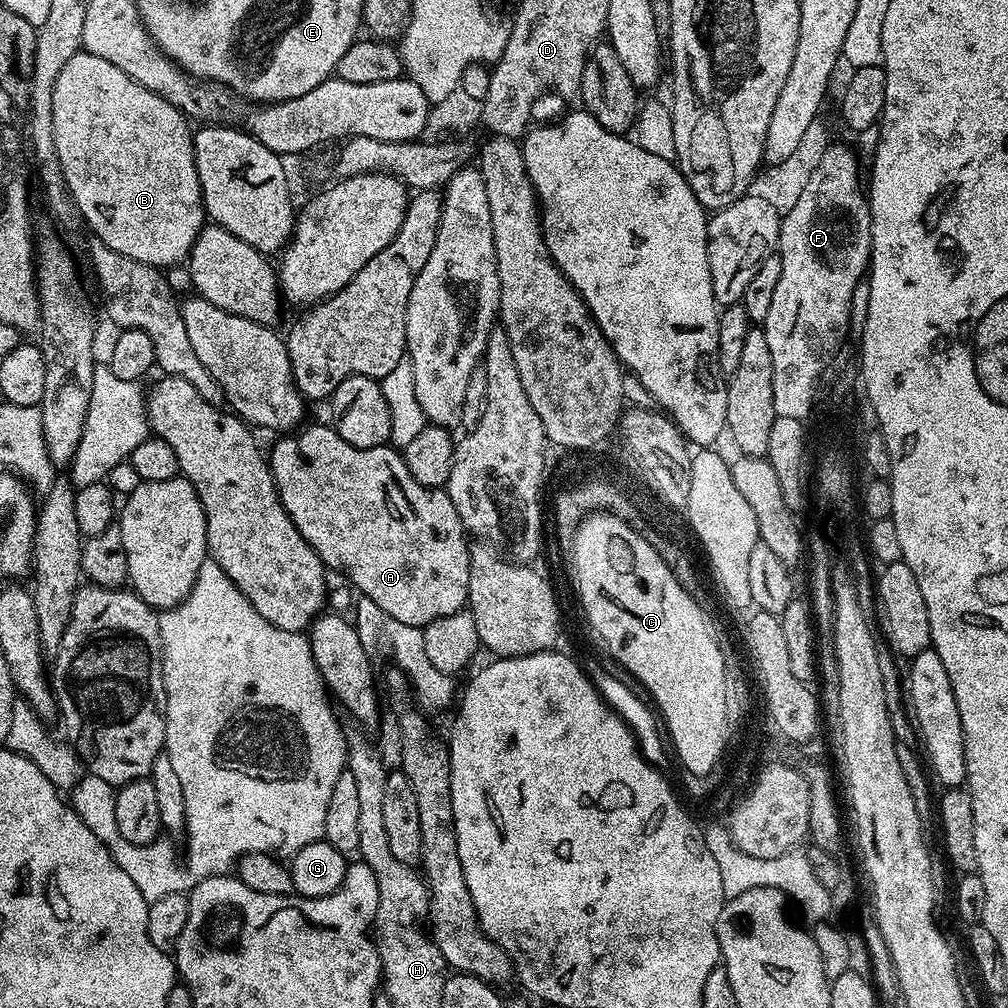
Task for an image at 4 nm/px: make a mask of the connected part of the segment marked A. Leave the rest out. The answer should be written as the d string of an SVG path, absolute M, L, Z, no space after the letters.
M325 424L281 435L272 456L270 452L276 493L286 514L298 526L298 534L306 538L325 569L349 576L360 596L370 598L400 624L423 628L434 618L461 611L468 603L470 590L470 540L447 491L418 483L395 447L379 444L355 448L338 435L335 427Z

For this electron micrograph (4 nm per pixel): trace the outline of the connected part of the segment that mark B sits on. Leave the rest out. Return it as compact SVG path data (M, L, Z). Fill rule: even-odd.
M81 50L62 66L62 74L58 74L58 82L54 82L54 146L57 164L60 165L60 172L64 176L64 187L74 205L77 213L84 215L84 220L88 223L91 235L97 240L101 240L110 250L118 254L126 254L126 258L134 258L138 262L146 262L152 268L167 270L173 264L184 264L188 255L192 253L194 242L198 234L206 223L206 213L204 210L204 199L202 190L198 182L198 170L196 169L196 159L194 158L193 129L188 129L190 125L189 117L178 111L166 98L146 90L130 74L122 74L118 66L113 66L111 62L106 62L106 58L98 58L94 54Z

